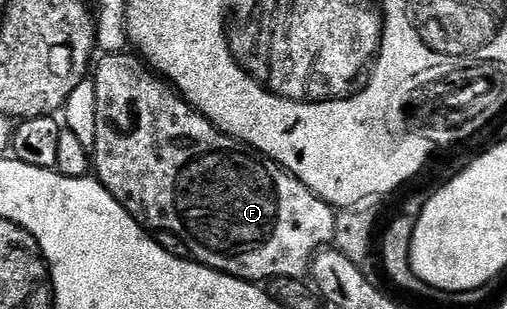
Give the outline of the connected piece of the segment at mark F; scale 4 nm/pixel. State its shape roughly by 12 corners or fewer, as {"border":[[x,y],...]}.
{"border":[[137,53],[99,57],[92,170],[243,282],[305,279],[334,207]]}

